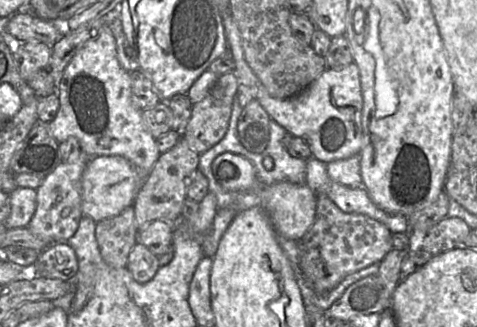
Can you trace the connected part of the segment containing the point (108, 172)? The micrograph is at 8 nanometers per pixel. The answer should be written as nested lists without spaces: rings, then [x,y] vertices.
[[[119,155],[90,158],[82,175],[82,213],[95,222],[116,216],[132,206],[143,177],[133,164]]]

